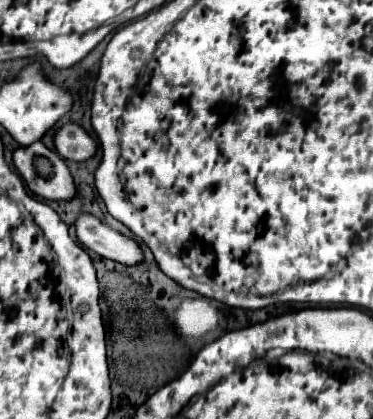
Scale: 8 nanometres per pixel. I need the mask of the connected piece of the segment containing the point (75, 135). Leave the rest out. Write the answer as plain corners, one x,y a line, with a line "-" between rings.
66,124
60,128
54,136
54,144
64,160
84,162
96,154
96,142
76,124

